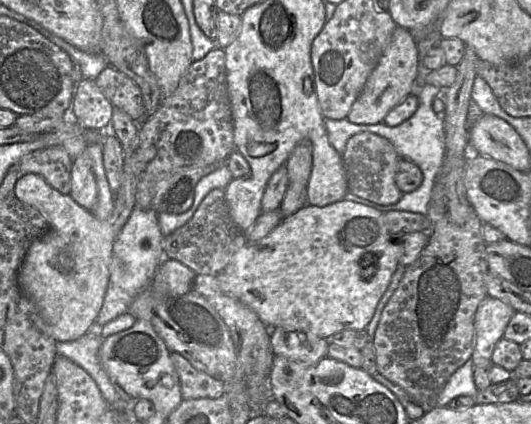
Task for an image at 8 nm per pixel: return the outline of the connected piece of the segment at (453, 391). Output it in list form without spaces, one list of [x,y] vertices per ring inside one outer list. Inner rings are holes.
[[[469,359],[452,374],[437,397],[436,407],[445,407],[459,396],[470,396],[475,400],[478,390],[473,380],[473,369],[474,365]]]

